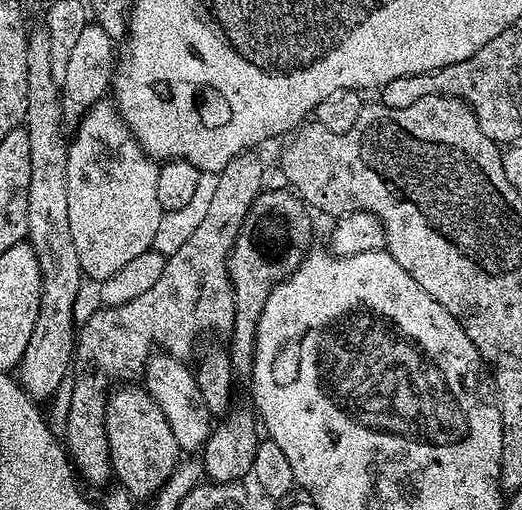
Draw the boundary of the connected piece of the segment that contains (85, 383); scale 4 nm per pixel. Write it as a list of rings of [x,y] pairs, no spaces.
[[[253,152],[236,154],[227,164],[227,168],[223,168],[216,175],[215,192],[212,193],[211,205],[208,206],[207,216],[204,217],[199,228],[195,229],[195,232],[192,232],[191,236],[184,241],[183,246],[174,254],[170,254],[166,257],[163,276],[159,276],[159,280],[155,280],[155,284],[148,292],[143,292],[143,296],[135,296],[133,300],[127,300],[125,304],[119,304],[118,306],[101,306],[100,308],[97,308],[97,311],[95,311],[82,326],[80,323],[79,329],[75,334],[75,357],[71,362],[71,382],[73,378],[73,386],[71,385],[71,389],[69,390],[69,411],[65,417],[65,424],[63,427],[63,433],[65,433],[65,438],[63,434],[63,445],[69,455],[69,461],[72,462],[73,469],[82,483],[90,482],[93,486],[102,485],[101,487],[104,487],[106,485],[104,482],[107,480],[110,481],[113,473],[113,465],[109,463],[109,445],[107,444],[107,436],[105,435],[105,400],[107,391],[110,387],[114,384],[129,384],[134,380],[140,379],[145,372],[145,362],[149,358],[149,355],[154,353],[155,348],[160,348],[162,351],[174,354],[177,358],[185,360],[188,359],[187,356],[192,352],[193,345],[196,344],[197,337],[199,337],[200,334],[205,334],[208,330],[214,330],[215,333],[222,333],[221,335],[224,335],[226,332],[232,330],[233,321],[235,320],[235,300],[233,299],[233,282],[229,278],[229,253],[233,251],[233,245],[239,236],[239,228],[243,224],[243,220],[247,216],[251,204],[266,185],[265,170],[261,167],[261,162],[255,155],[256,153]]]

